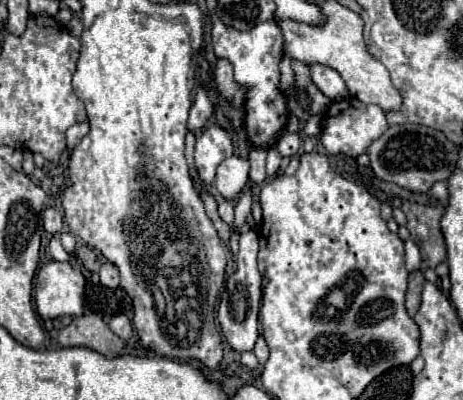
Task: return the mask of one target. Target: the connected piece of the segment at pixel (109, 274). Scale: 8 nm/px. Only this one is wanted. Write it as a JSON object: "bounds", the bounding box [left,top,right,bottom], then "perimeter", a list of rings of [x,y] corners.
{"bounds":[99,263,119,289],"perimeter":[[[103,263],[99,275],[101,275],[101,285],[111,287],[111,289],[115,289],[119,285],[119,271],[113,263]]]}

